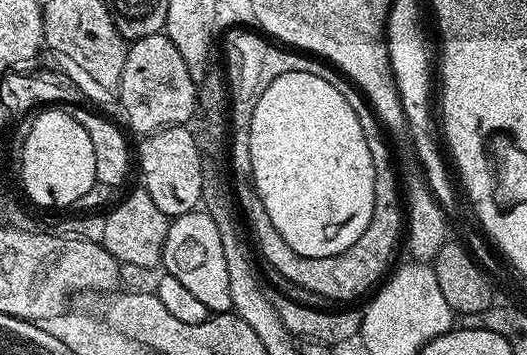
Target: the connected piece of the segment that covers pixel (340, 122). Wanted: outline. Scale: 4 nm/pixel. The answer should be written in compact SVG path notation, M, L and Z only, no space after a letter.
M285 75L285 79L277 79L269 91L265 91L265 99L261 99L261 107L257 107L257 119L253 119L253 151L251 165L253 166L253 183L257 187L259 197L263 201L263 209L267 209L267 217L271 217L271 225L287 241L287 245L295 249L303 257L331 257L343 253L359 237L371 221L374 204L375 167L369 167L369 152L365 151L365 139L361 139L361 127L357 127L357 119L353 119L353 111L345 107L345 99L329 87L329 83L321 83L321 79L313 79L313 75Z

